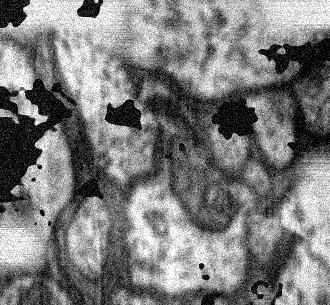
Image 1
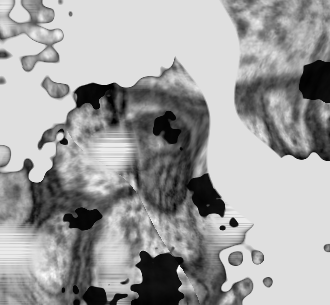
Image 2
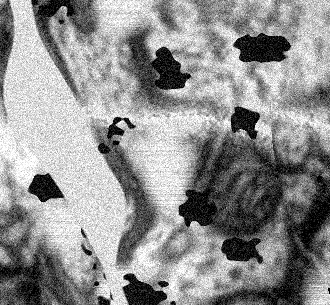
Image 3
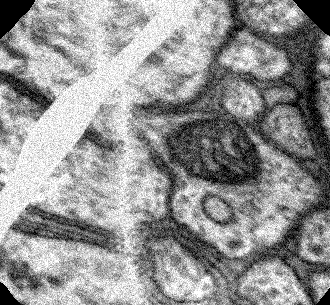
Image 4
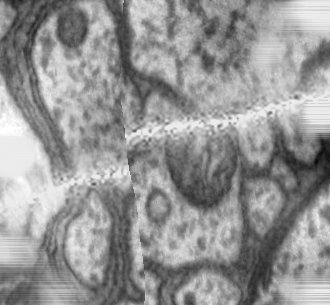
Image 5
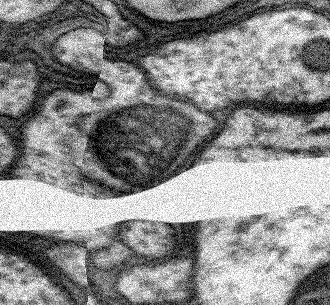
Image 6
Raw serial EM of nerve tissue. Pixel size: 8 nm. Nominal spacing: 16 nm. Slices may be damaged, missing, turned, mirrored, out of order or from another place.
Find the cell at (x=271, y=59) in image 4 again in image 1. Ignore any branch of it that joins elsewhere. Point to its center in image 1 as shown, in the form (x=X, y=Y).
(x=271, y=111)

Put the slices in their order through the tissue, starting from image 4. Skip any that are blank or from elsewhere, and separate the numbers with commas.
4, 6, 5, 3, 2, 1

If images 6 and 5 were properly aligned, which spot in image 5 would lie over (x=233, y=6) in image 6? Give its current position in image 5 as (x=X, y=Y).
(x=34, y=127)

